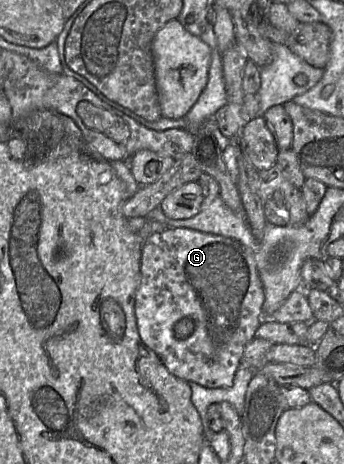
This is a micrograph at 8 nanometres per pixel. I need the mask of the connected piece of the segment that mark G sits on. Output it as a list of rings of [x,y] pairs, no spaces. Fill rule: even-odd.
[[[166,228],[162,232],[150,235],[141,247],[140,283],[135,295],[135,316],[142,341],[160,358],[167,370],[187,382],[195,382],[207,388],[229,388],[232,386],[245,346],[255,338],[255,333],[263,323],[262,306],[264,289],[259,277],[252,250],[237,240],[224,236],[208,234],[184,228]],[[183,318],[193,320],[195,329],[186,339],[177,339],[174,335],[175,324]]]

